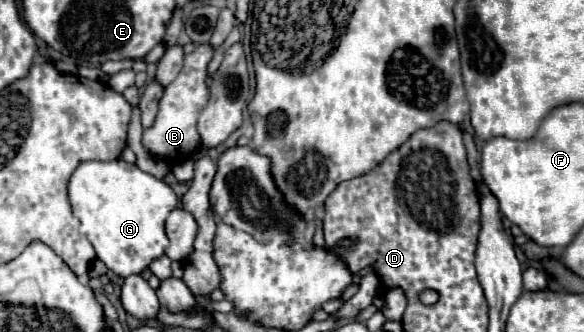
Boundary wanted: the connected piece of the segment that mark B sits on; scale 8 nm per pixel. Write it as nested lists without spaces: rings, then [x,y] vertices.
[[[207,43],[199,45],[191,55],[185,57],[185,65],[183,65],[181,73],[177,75],[177,79],[165,87],[165,93],[159,101],[157,119],[155,119],[153,127],[143,131],[143,147],[153,157],[159,157],[159,159],[175,165],[175,163],[183,163],[183,161],[191,159],[193,157],[191,153],[195,153],[199,149],[201,141],[199,141],[199,133],[197,133],[197,119],[209,99],[205,79],[207,79],[207,63],[211,61],[211,57],[213,57],[211,45],[207,45]]]

